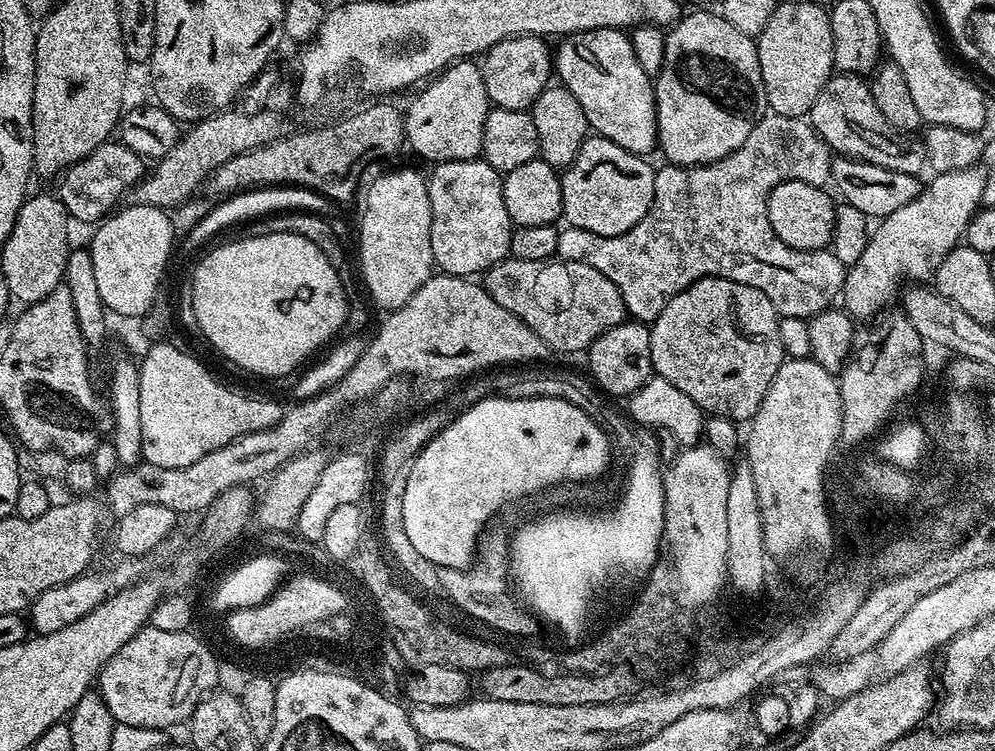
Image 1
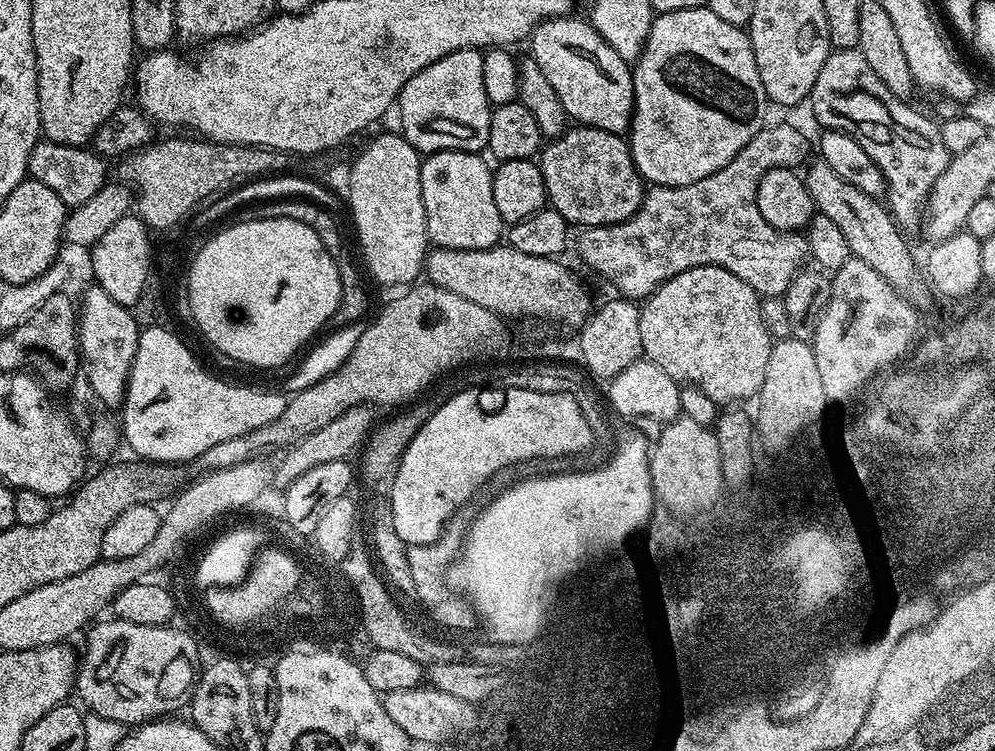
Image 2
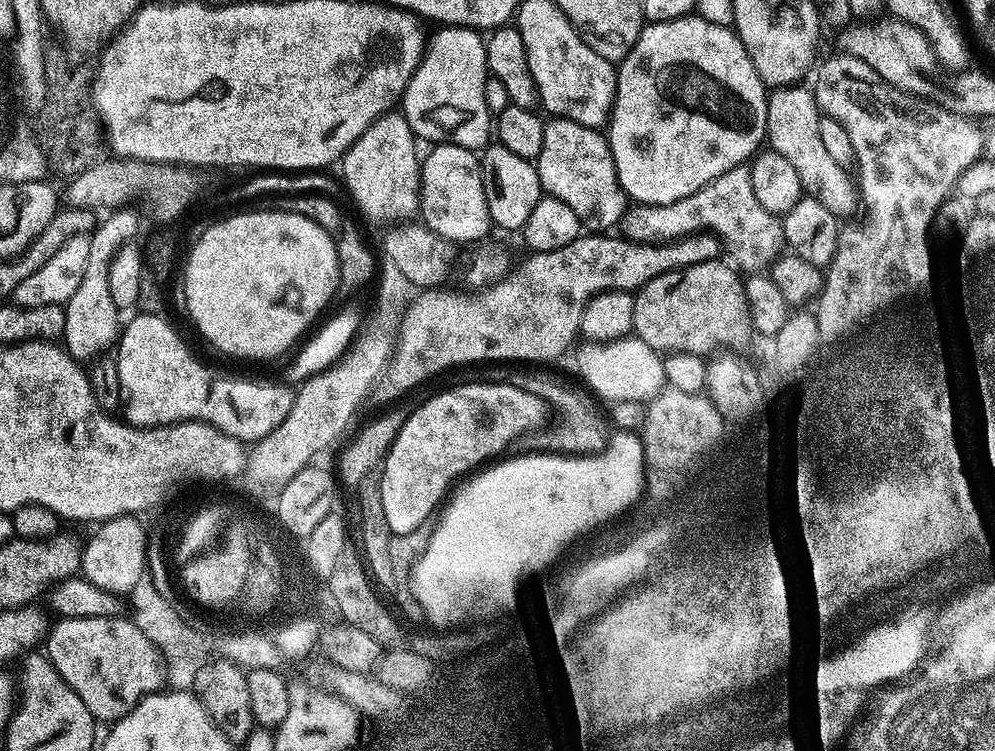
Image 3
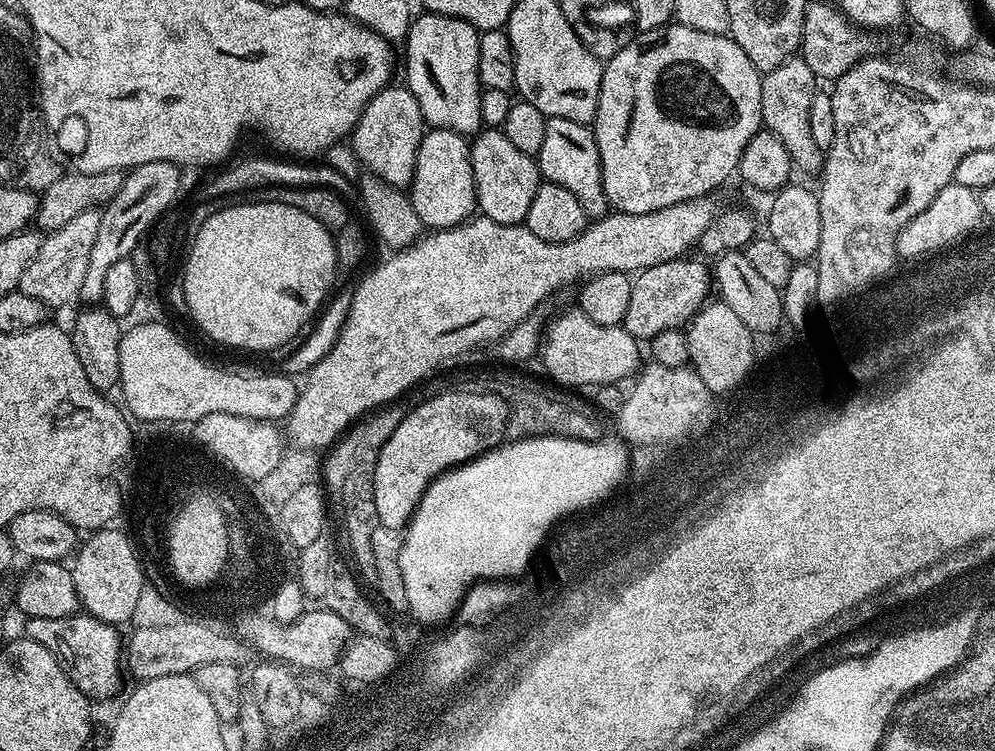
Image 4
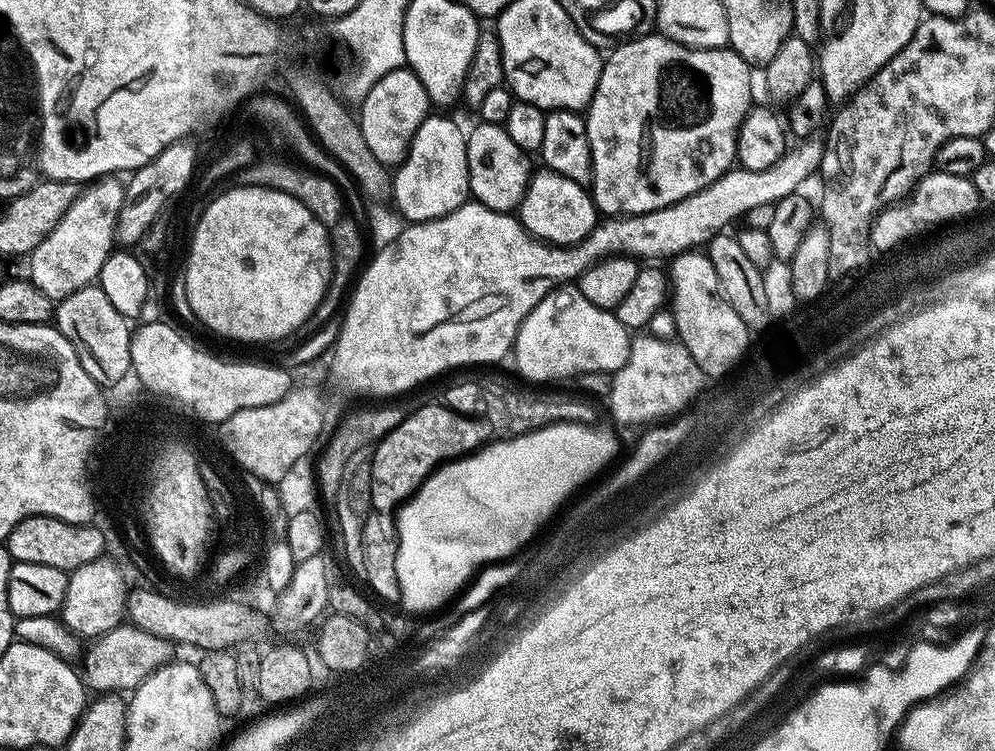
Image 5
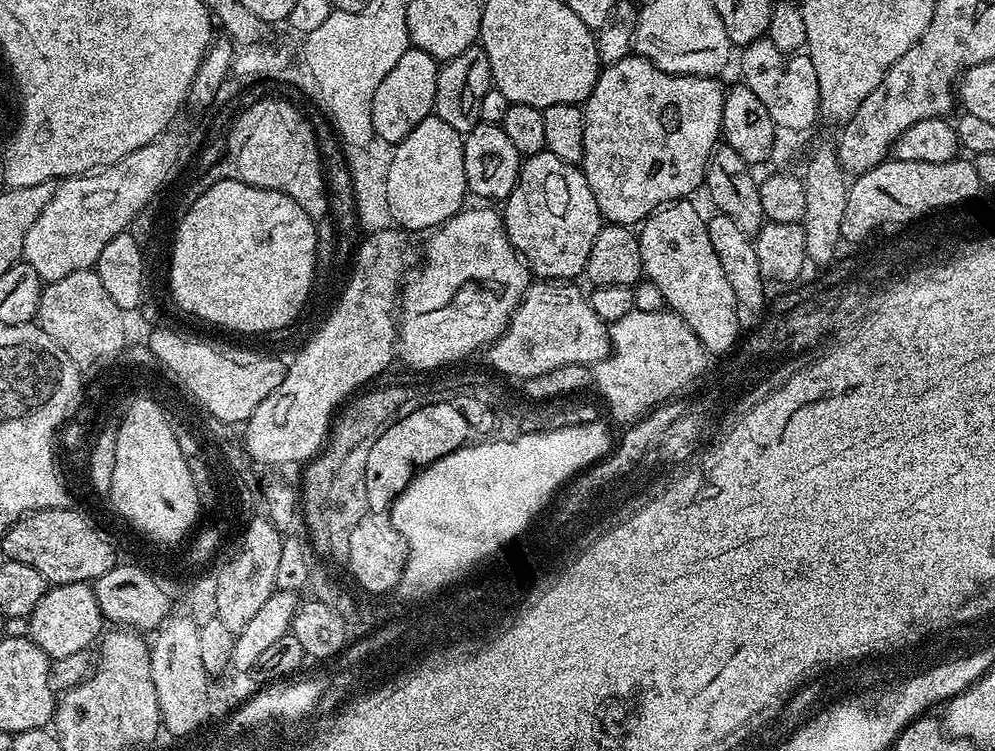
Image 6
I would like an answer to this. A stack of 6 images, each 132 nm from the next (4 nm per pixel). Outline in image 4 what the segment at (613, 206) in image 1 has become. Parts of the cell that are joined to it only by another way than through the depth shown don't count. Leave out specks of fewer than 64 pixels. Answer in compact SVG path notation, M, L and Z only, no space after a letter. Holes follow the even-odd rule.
M549 116L538 163L540 175L547 183L562 186L570 190L574 198L578 198L578 206L582 206L585 217L599 218L609 215L610 205L602 182L598 142L595 131L589 125L570 122L570 118Z

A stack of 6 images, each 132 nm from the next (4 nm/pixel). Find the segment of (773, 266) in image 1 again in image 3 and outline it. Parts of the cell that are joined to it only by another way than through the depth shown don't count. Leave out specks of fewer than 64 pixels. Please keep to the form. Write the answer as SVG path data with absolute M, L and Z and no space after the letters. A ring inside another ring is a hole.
M739 164L734 170L726 170L726 174L714 178L702 186L702 190L694 190L694 194L686 198L678 198L678 202L633 203L625 208L618 228L627 239L640 244L667 244L669 240L680 240L696 232L711 233L720 242L723 251L726 254L728 251L727 259L744 274L756 274L767 269L781 255L784 244L781 221L762 210L762 206L758 206L758 198L754 198L748 164Z

